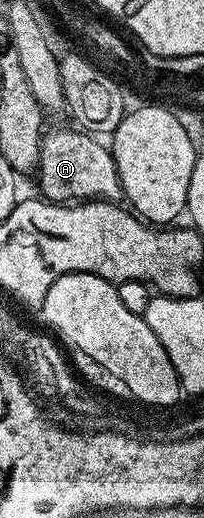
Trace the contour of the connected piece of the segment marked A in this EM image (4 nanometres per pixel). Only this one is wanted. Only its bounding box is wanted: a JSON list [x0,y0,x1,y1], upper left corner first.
[37,131,123,203]

